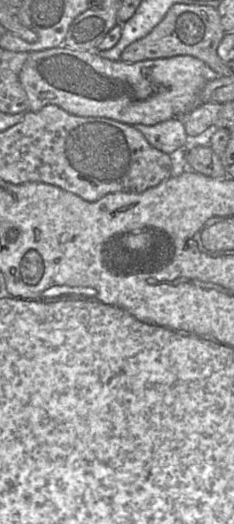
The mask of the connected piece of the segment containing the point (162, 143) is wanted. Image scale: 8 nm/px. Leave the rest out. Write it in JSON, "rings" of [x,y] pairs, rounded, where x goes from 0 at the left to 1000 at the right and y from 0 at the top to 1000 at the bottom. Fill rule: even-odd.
{"rings":[[[748,223],[662,239],[568,239],[667,284],[756,298],[795,286],[816,265],[799,258],[778,223]]]}

